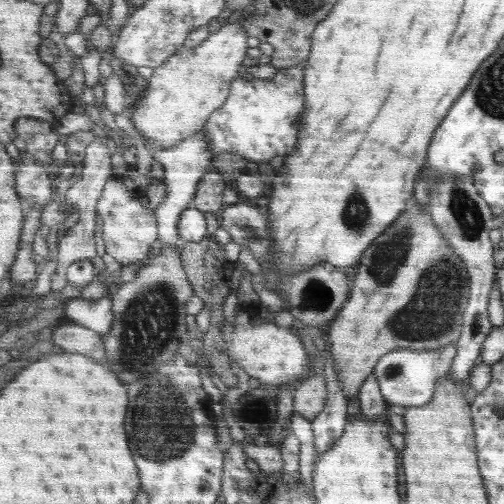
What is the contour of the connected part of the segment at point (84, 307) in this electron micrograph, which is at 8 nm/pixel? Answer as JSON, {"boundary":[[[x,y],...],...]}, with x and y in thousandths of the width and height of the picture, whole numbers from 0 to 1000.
{"boundary":[[[224,587],[202,589],[188,597],[159,589],[135,607],[135,631],[208,663],[226,647],[224,609]]]}

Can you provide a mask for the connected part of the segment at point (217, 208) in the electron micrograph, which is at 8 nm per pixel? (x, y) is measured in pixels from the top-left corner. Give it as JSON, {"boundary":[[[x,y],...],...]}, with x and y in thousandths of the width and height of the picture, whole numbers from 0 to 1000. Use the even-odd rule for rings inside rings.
{"boundary":[[[423,331],[405,357],[397,361],[393,385],[381,397],[381,411],[395,413],[405,421],[421,421],[433,429],[440,429],[448,405],[444,403],[444,385],[448,385],[448,357],[440,349],[440,341]]]}

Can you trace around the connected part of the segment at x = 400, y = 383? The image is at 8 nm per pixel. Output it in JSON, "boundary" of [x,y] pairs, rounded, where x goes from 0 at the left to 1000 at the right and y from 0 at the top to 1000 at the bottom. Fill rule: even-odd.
{"boundary":[[[893,683],[881,690],[835,696],[798,690],[762,704],[744,722],[740,738],[762,794],[808,810],[853,800],[869,774],[871,756],[895,736],[895,722],[909,694],[905,683]]]}

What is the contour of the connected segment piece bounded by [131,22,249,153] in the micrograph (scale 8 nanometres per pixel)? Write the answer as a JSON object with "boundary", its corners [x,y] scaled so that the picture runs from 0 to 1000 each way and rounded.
{"boundary":[[[448,46],[397,91],[361,95],[306,139],[286,194],[268,196],[260,232],[304,304],[357,288],[365,276],[407,258],[419,230],[452,202],[462,165],[492,129],[492,75],[480,46]]]}

